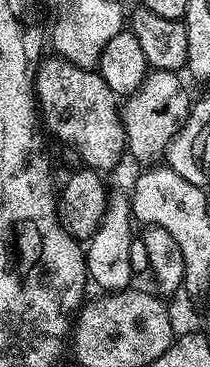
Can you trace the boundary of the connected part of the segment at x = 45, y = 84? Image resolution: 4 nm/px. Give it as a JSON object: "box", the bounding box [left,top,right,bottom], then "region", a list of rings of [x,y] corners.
{"box":[35,55,127,171],"region":[[[58,55],[44,56],[35,71],[35,100],[42,124],[76,149],[86,168],[104,171],[125,157],[127,140],[119,118],[120,102],[95,69],[82,69]]]}

